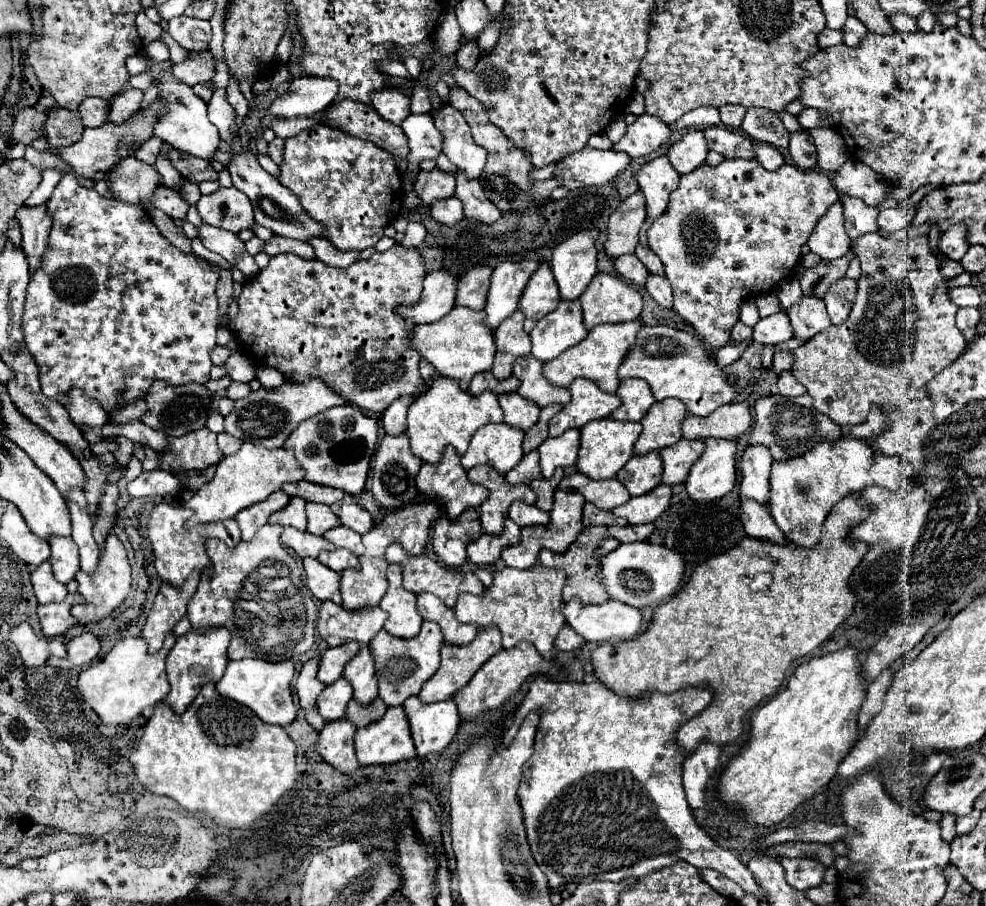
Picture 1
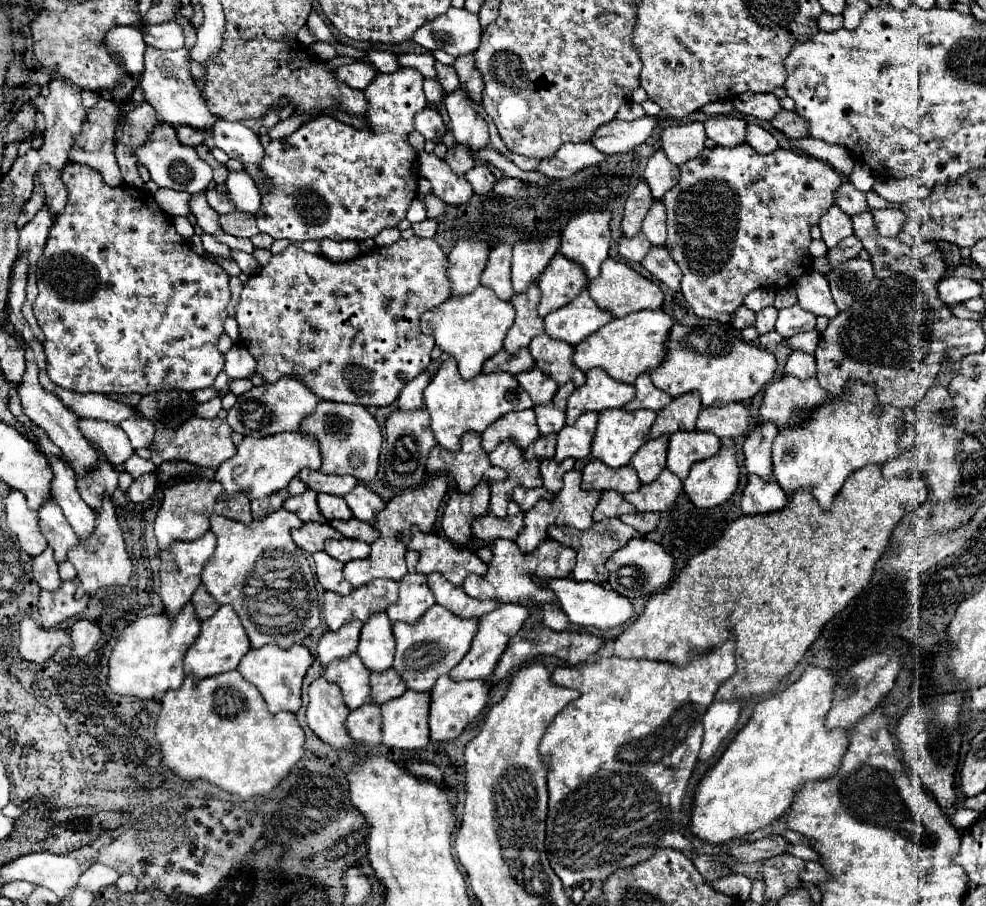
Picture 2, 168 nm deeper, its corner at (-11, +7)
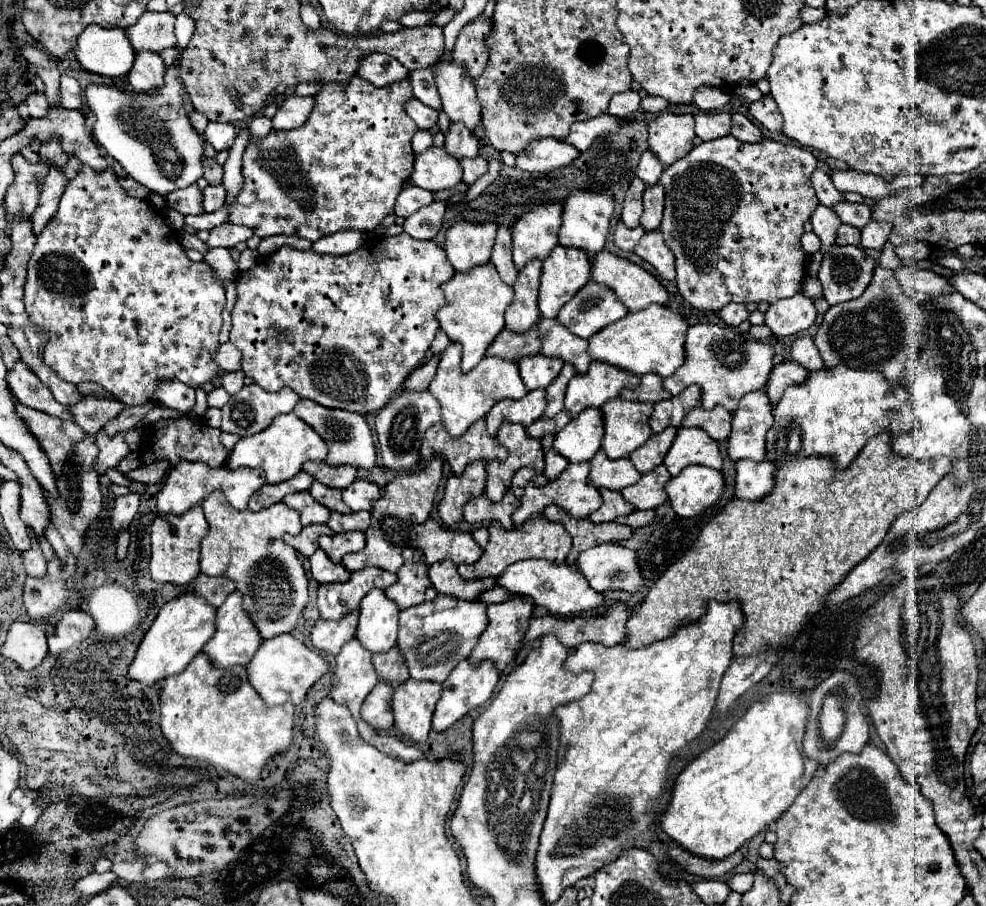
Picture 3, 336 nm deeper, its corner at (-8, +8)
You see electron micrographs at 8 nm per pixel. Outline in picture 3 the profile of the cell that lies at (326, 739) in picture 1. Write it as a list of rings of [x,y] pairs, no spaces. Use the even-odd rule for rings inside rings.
[[[377,683],[377,687],[367,695],[361,705],[361,719],[375,731],[387,731],[393,727],[393,713],[389,701],[393,697],[393,687],[387,683]]]

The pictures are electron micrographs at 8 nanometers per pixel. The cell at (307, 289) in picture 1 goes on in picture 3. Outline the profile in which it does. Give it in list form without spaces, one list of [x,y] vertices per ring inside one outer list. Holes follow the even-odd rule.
[[[401,233],[395,237],[387,235],[387,237],[379,237],[379,239],[369,239],[361,249],[357,249],[349,255],[341,255],[341,257],[319,255],[313,249],[299,251],[299,249],[293,249],[287,245],[269,257],[261,257],[253,269],[237,273],[235,281],[237,281],[239,299],[231,311],[233,329],[231,329],[229,337],[231,337],[231,343],[237,345],[237,349],[243,353],[245,375],[251,377],[265,391],[279,391],[283,387],[291,387],[301,397],[311,399],[323,407],[345,409],[345,411],[355,411],[355,413],[373,413],[373,411],[379,411],[381,407],[385,407],[389,403],[389,399],[393,397],[393,393],[401,389],[401,385],[405,383],[409,373],[415,371],[423,363],[423,359],[429,351],[429,345],[439,329],[435,313],[439,311],[441,303],[445,303],[441,285],[447,283],[453,275],[455,275],[453,265],[449,263],[449,259],[441,247],[437,247],[433,241],[413,239],[407,233]]]

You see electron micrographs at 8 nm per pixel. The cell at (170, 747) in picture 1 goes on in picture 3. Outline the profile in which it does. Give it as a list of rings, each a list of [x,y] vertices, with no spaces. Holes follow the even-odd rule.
[[[199,653],[181,675],[165,679],[161,689],[161,733],[173,745],[177,755],[201,759],[215,767],[219,773],[241,777],[245,783],[257,783],[267,761],[271,761],[277,753],[283,753],[291,747],[293,715],[295,707],[291,703],[271,709],[265,707],[263,699],[249,685],[245,667],[213,669],[207,661],[207,655],[203,653]]]

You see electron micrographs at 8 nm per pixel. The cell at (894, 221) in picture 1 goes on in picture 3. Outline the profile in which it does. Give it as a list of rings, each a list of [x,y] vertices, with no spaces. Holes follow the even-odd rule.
[[[869,221],[865,229],[861,231],[861,245],[871,247],[871,249],[883,249],[887,243],[887,237],[891,233],[891,223],[885,221]]]

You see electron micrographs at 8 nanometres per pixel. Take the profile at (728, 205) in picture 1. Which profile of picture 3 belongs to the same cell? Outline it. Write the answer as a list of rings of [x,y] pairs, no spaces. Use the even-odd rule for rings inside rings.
[[[725,135],[693,147],[689,155],[663,171],[659,181],[665,187],[661,233],[675,255],[677,287],[687,303],[701,311],[719,311],[731,301],[775,303],[799,291],[807,263],[801,247],[803,225],[819,205],[811,187],[811,173],[815,169],[817,157],[805,147],[771,139],[743,143],[733,135]]]

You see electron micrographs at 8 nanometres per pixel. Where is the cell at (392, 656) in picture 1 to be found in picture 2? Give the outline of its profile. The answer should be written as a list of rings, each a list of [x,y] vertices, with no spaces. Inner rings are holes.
[[[434,604],[424,612],[424,618],[416,624],[394,622],[396,636],[396,658],[394,668],[404,676],[410,690],[430,690],[442,674],[448,674],[468,652],[474,634],[478,632],[478,620],[462,620],[452,616],[444,606]]]

